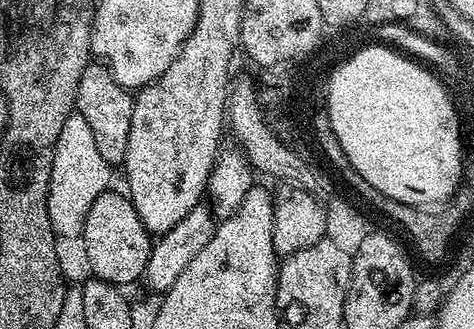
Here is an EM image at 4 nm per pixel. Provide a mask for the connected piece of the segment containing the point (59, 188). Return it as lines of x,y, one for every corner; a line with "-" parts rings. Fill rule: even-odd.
78,114
66,118
66,126
62,126
62,134
58,134
54,150
47,196
47,212
50,214
52,232
57,237
83,237
86,214
90,214
90,206
94,206
97,198
109,191
111,184
108,183
112,180
112,172
113,165
108,164
106,158
102,158
102,153
94,142
94,134
90,134
86,118

